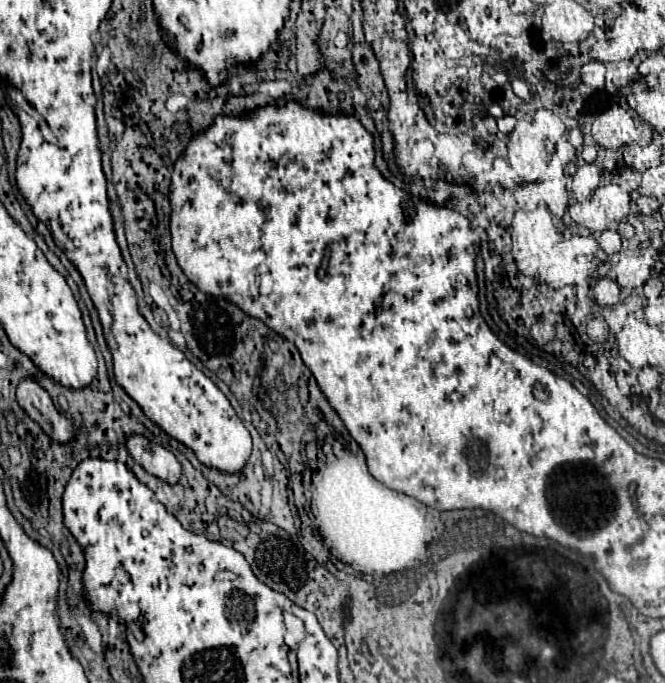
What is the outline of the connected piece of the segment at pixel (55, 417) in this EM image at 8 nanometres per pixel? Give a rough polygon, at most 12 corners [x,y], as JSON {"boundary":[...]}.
{"boundary":[[35,380],[19,382],[17,402],[59,444],[73,424]]}

